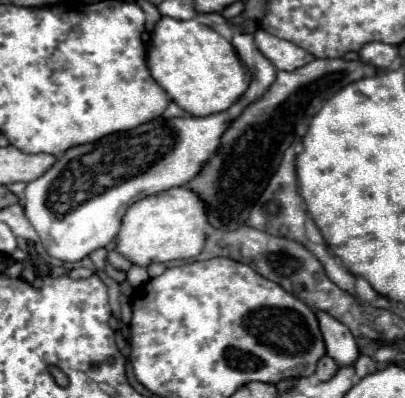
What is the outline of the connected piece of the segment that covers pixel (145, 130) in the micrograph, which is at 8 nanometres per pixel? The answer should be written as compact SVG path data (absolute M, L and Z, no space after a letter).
M236 29L232 45L252 71L252 83L242 99L230 109L208 117L188 115L178 119L154 119L138 125L136 129L106 135L96 143L72 147L62 153L42 177L26 185L26 217L38 231L42 245L52 257L62 259L64 263L76 263L92 251L106 247L118 235L120 221L130 205L148 195L188 185L216 155L228 125L250 103L256 103L266 93L278 73L274 63L256 47L254 33Z

